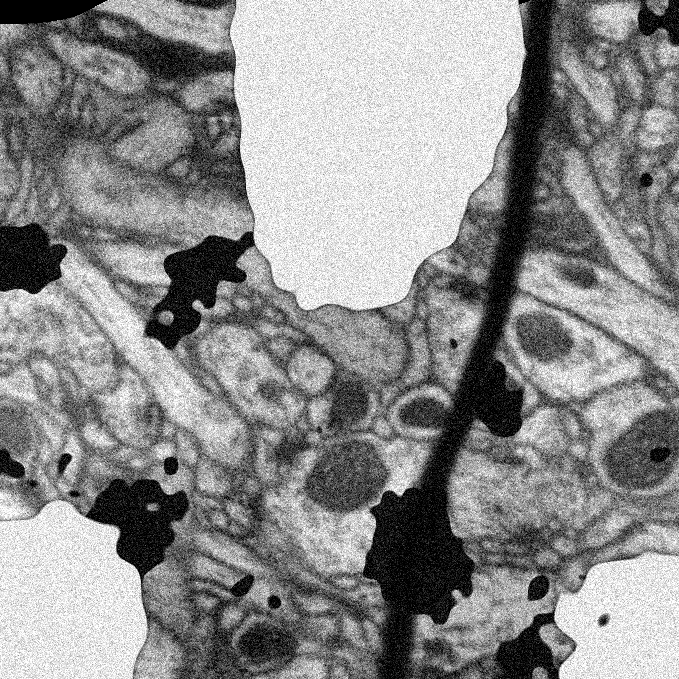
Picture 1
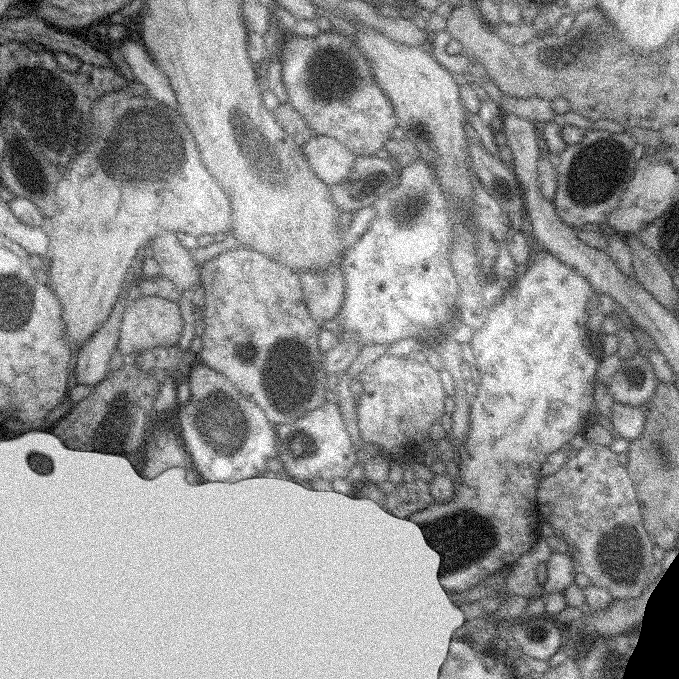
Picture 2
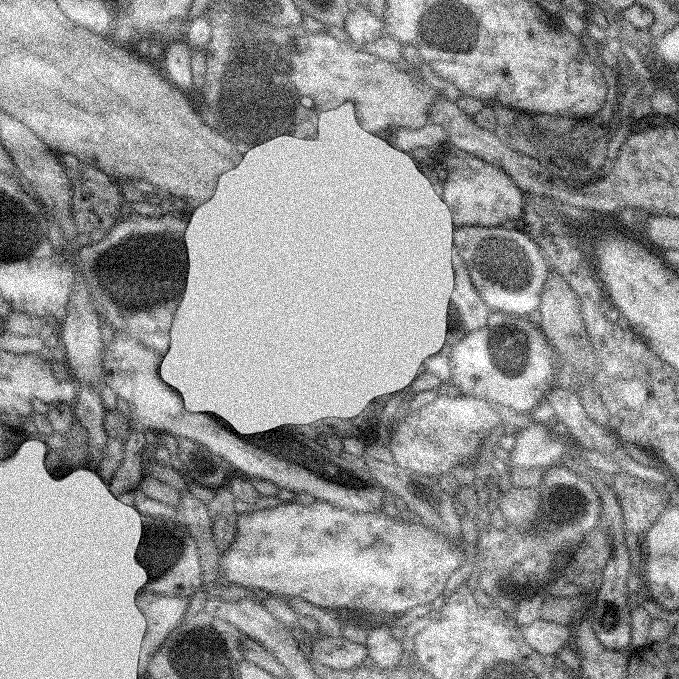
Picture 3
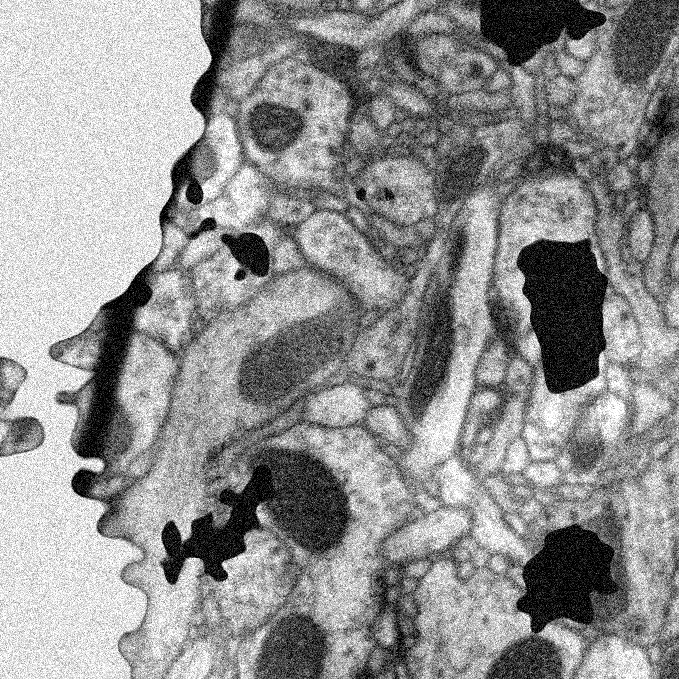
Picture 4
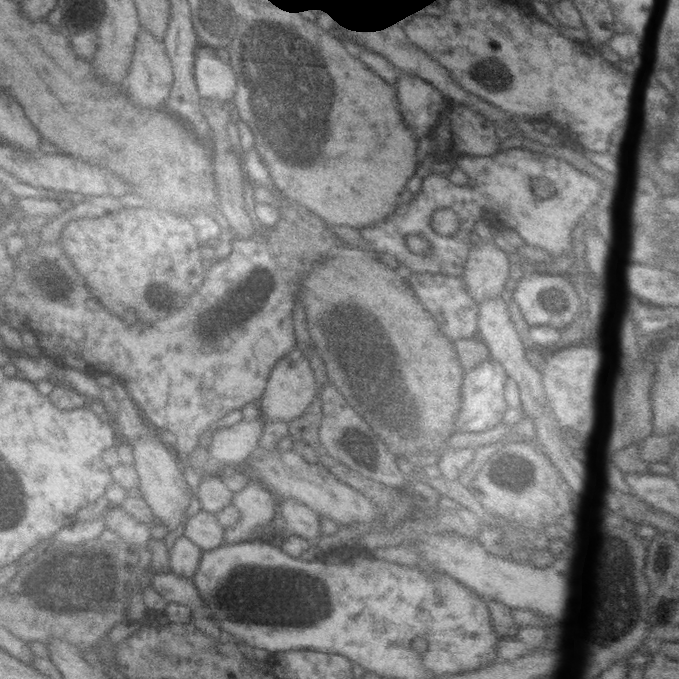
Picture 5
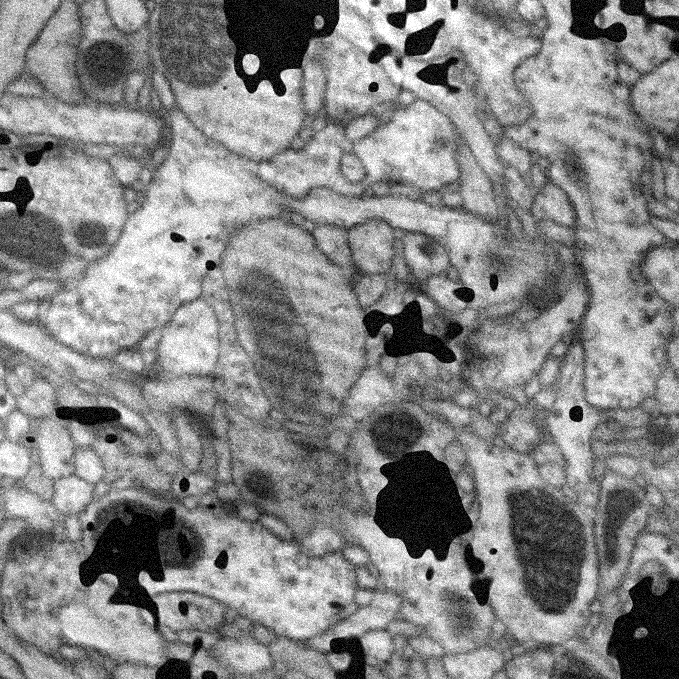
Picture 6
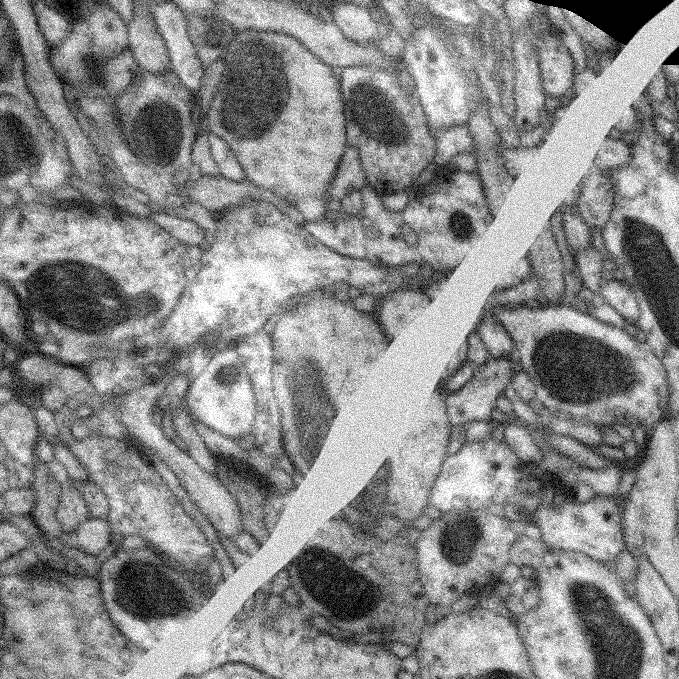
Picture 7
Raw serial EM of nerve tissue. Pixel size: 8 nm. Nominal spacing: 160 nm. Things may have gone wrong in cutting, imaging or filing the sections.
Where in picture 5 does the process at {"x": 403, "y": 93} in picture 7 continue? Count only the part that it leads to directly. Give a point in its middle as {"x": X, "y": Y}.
{"x": 460, "y": 132}

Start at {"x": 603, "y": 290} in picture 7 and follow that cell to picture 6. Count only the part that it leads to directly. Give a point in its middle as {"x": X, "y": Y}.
{"x": 549, "y": 203}

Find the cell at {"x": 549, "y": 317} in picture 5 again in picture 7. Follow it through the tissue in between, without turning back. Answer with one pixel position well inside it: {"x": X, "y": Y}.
{"x": 497, "y": 341}

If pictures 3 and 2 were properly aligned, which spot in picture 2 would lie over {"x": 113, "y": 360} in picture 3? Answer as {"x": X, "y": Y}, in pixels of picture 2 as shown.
{"x": 428, "y": 74}

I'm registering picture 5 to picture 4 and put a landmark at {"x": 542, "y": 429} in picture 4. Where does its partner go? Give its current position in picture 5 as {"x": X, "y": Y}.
{"x": 232, "y": 565}

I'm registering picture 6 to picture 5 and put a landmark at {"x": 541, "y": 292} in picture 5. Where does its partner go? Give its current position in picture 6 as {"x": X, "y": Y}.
{"x": 429, "y": 247}

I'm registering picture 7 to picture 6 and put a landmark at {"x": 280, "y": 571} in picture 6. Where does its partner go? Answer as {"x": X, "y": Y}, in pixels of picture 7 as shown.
{"x": 324, "y": 648}

